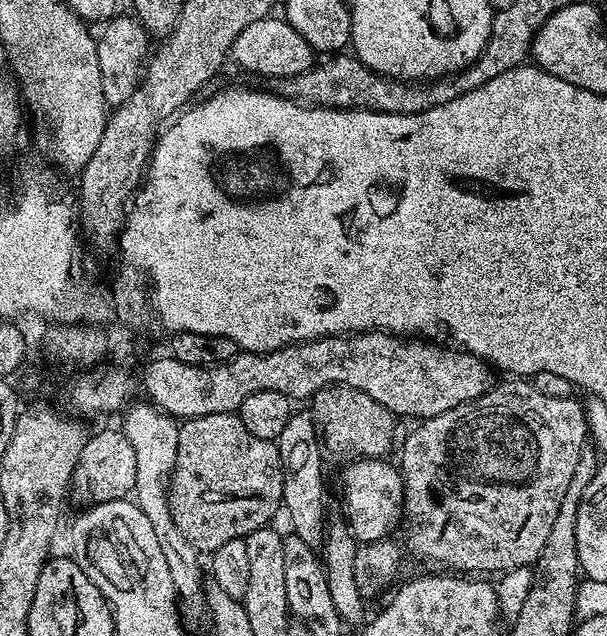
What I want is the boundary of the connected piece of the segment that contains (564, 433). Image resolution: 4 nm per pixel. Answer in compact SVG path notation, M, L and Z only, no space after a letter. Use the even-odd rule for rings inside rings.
M510 381L514 383L502 383L491 386L489 391L484 392L480 397L468 401L464 405L456 405L456 409L448 409L448 413L440 413L436 417L419 422L418 427L402 443L402 463L400 470L402 472L402 506L404 508L405 522L410 522L410 547L422 559L427 559L430 563L439 563L439 568L449 569L454 573L482 573L478 571L498 571L505 573L516 569L517 567L530 567L540 557L540 549L544 549L544 541L548 541L548 532L552 529L552 521L556 521L556 513L560 513L560 501L564 501L564 493L567 492L568 485L571 484L572 473L576 472L576 465L579 464L579 458L584 446L584 407L581 402L577 403L577 398L557 399L556 397L544 397L544 393L536 393L533 385L526 381Z

